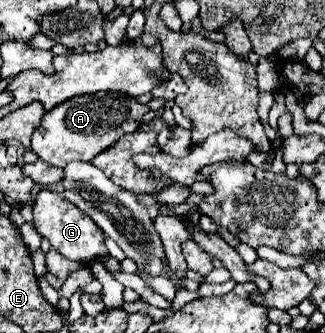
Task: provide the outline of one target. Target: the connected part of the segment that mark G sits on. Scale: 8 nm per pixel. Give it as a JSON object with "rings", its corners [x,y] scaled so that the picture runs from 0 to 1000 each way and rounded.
{"rings":[[[132,568],[108,592],[108,610],[102,610],[102,670],[108,670],[114,694],[132,712],[145,712],[157,724],[157,736],[188,766],[200,766],[206,778],[243,772],[237,784],[286,784],[286,778],[323,772],[335,760],[329,742],[323,742],[323,706],[286,670],[286,658],[274,658],[274,646],[262,646],[255,634],[243,634],[237,622],[225,622],[225,610],[212,610],[206,598],[194,598],[182,580],[163,580],[151,568]]]}

